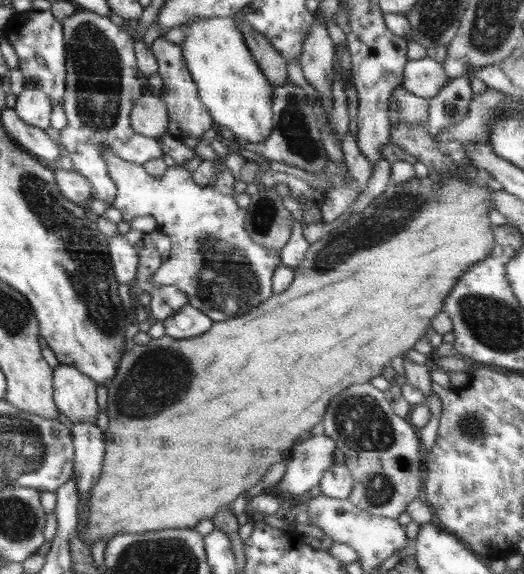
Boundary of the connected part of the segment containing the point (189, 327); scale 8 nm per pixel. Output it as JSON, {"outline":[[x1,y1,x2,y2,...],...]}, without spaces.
{"outline":[[187,304,164,320,165,336,195,338,205,334,214,323,201,310]]}

